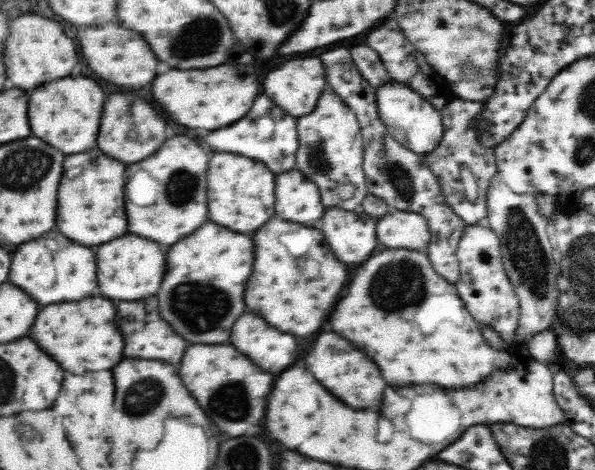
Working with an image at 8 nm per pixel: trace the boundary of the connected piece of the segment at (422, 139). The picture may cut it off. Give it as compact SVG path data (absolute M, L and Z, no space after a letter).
M389 81L379 86L376 96L376 105L384 126L409 152L424 158L439 147L444 134L443 113L435 109L430 99L400 81Z

